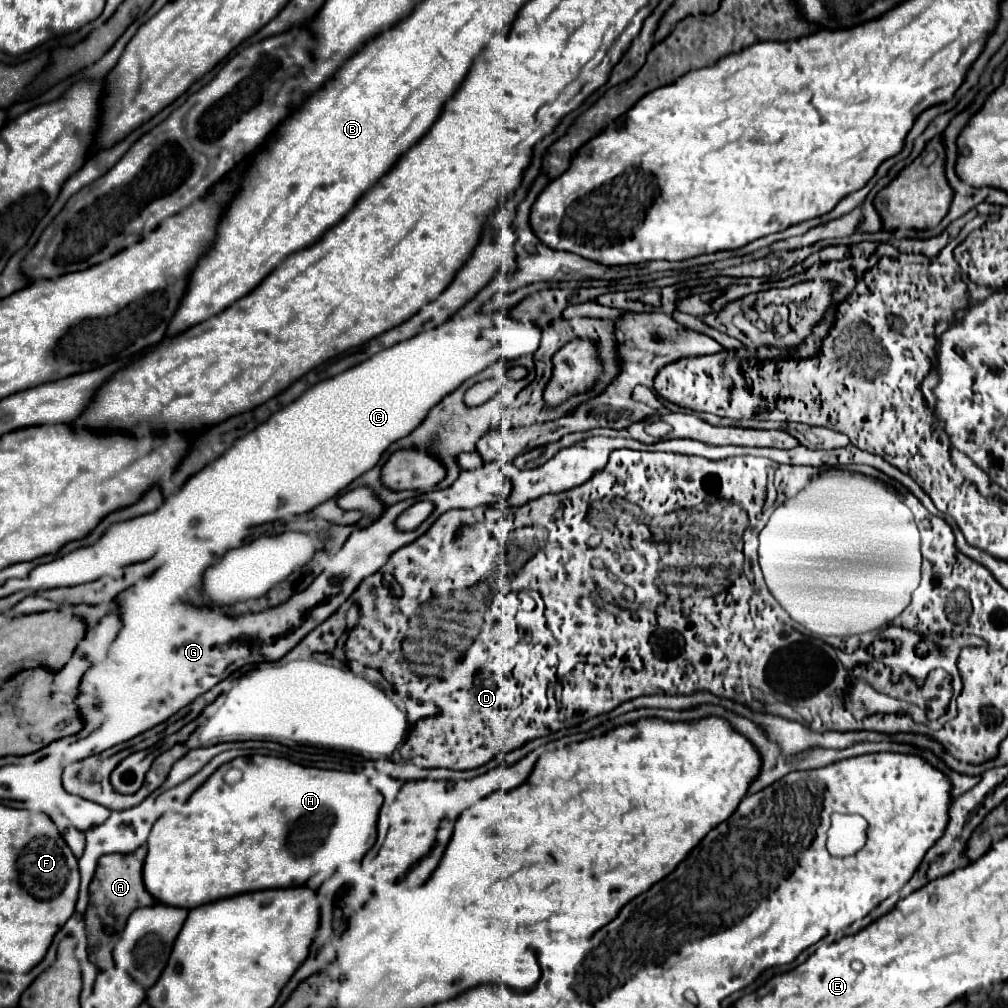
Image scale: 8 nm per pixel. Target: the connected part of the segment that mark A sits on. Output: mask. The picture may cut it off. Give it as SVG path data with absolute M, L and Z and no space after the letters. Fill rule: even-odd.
M146 846L136 852L124 854L106 854L100 858L96 876L90 884L90 900L84 914L86 934L88 934L88 956L98 966L100 972L106 970L108 962L112 962L112 948L118 942L128 916L138 910L156 904L154 898L146 892L142 882L142 864L146 858Z

